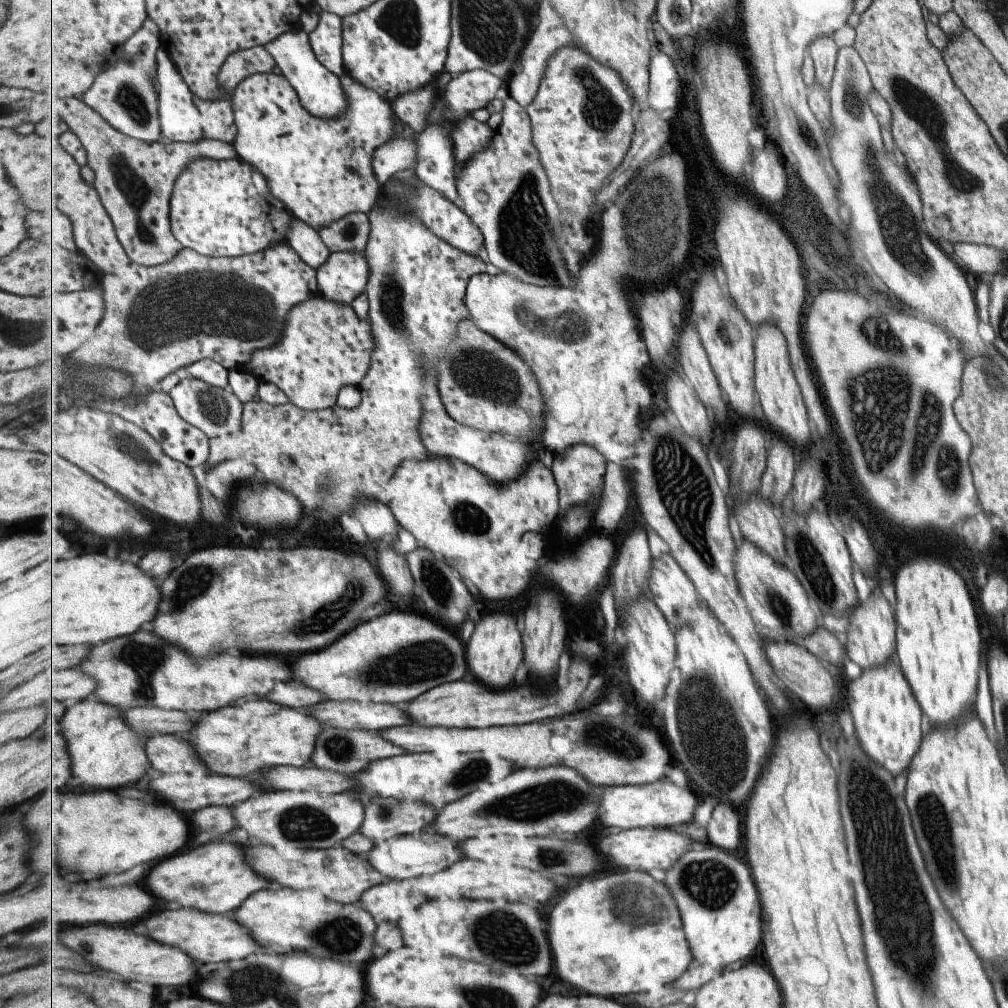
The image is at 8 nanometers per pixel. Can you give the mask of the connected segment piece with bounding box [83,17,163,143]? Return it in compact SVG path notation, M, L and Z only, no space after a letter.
M148 17L143 28L140 28L127 42L122 44L122 52L127 57L130 57L130 61L125 57L121 57L113 64L113 58L110 57L108 65L104 66L104 70L100 72L100 76L97 77L95 84L85 93L83 98L91 108L94 108L103 118L106 118L107 122L117 127L117 130L150 143L159 140L159 136L162 135L159 112L159 89L157 88L157 51L163 45L161 40L160 26L157 26L157 23L151 20L151 17Z

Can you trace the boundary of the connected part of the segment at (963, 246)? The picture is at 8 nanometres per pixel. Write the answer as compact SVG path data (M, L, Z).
M955 243L952 245L952 248L957 264L966 267L968 271L975 272L975 274L995 275L1001 270L1001 262L1005 264L1005 255L993 247L969 243Z

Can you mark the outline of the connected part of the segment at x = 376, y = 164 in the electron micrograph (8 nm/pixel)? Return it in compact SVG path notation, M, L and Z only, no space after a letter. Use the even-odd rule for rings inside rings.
M397 139L387 141L375 150L372 167L380 184L385 183L402 170L416 168L418 161L418 140Z

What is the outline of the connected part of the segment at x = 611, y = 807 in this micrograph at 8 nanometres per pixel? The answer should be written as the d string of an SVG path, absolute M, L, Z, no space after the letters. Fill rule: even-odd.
M668 780L649 785L619 785L607 788L607 826L619 830L649 826L675 829L692 822L701 799L691 788L693 787L690 784L681 788Z

